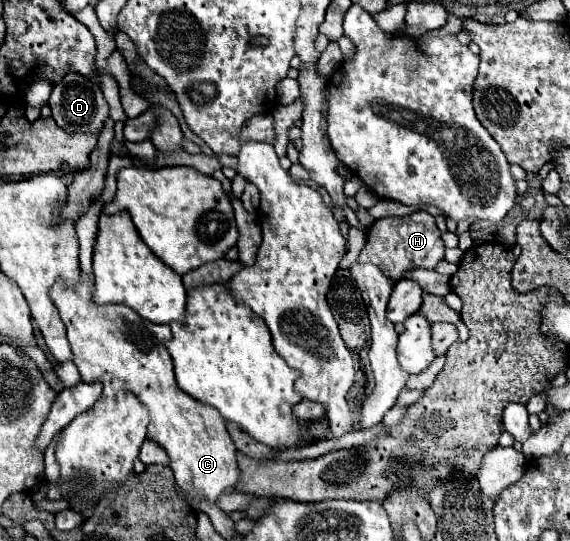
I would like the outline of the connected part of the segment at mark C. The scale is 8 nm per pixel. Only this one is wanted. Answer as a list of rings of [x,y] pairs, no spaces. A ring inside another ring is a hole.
[[[83,274],[73,288],[65,288],[61,284],[63,282],[59,280],[51,288],[51,300],[55,302],[67,328],[73,362],[79,368],[83,382],[91,384],[99,380],[103,384],[103,396],[131,392],[147,406],[147,440],[155,442],[167,452],[177,486],[191,498],[195,512],[201,510],[201,500],[217,504],[221,494],[233,492],[241,480],[237,466],[237,448],[219,412],[193,400],[177,386],[173,360],[165,346],[173,336],[171,328],[147,322],[137,312],[121,304],[97,306],[91,300],[93,282]]]

